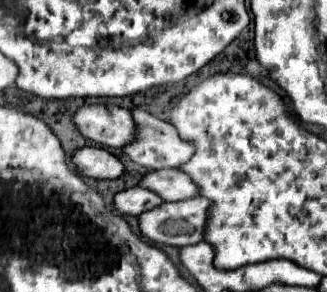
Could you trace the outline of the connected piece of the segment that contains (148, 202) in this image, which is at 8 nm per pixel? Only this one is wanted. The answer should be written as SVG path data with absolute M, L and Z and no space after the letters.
M140 186L122 190L114 196L114 210L124 216L128 216L128 214L140 216L142 212L146 212L154 206L160 206L160 204L162 204L162 200L154 192L140 188Z

